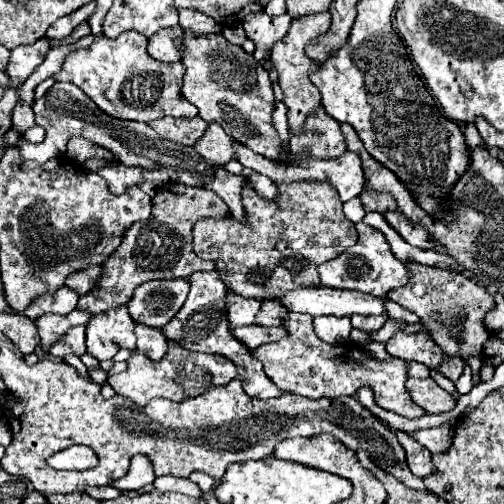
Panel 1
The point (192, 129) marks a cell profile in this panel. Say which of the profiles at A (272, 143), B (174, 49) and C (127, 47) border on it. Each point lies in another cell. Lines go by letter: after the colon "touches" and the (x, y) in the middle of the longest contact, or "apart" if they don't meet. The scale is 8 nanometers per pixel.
A: touches (203, 118)
B: apart
C: touches (173, 117)

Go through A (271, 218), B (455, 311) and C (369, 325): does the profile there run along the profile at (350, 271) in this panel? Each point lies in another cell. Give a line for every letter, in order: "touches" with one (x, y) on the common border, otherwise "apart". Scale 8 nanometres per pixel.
A: touches (337, 254)
B: touches (401, 285)
C: apart

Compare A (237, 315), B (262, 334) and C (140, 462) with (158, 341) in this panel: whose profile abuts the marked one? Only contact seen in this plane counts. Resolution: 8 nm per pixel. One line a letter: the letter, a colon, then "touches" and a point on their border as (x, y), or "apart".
A: apart
B: apart
C: apart

